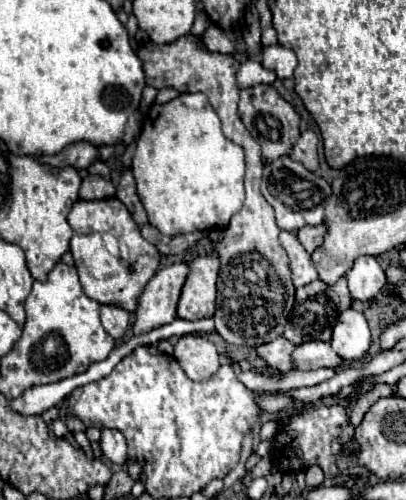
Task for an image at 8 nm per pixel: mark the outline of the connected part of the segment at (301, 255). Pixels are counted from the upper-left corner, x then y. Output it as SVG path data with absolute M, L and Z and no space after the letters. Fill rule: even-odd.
M280 232L280 244L288 252L290 268L292 268L292 280L294 280L296 288L318 280L318 272L316 272L316 268L314 268L314 264L310 260L310 254L302 248L302 244L296 238L296 234Z

